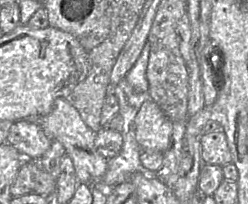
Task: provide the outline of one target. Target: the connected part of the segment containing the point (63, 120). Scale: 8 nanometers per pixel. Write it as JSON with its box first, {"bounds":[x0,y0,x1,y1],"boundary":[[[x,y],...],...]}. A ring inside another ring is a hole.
{"bounds":[34,97,108,186],"boundary":[[[58,97],[55,99],[51,112],[34,121],[40,125],[49,138],[59,141],[64,146],[66,154],[73,162],[80,183],[89,186],[99,184],[107,170],[108,160],[96,149],[96,133],[84,123],[77,109],[67,102],[66,98]]]}

